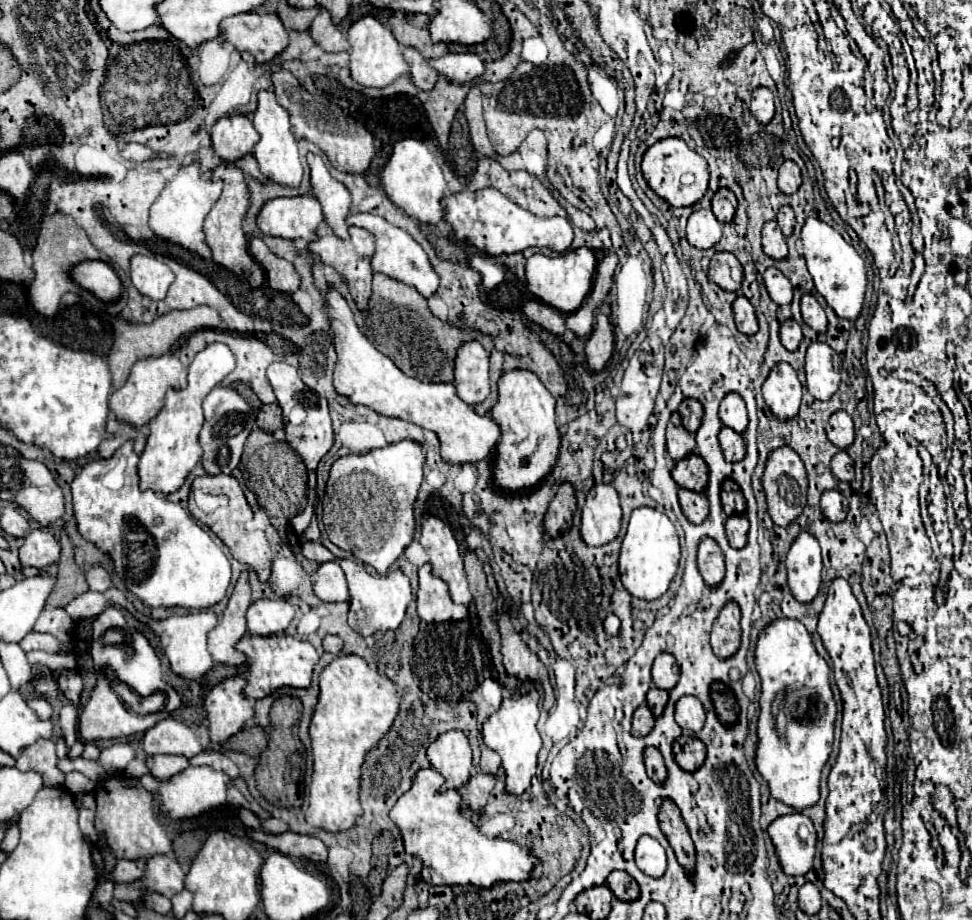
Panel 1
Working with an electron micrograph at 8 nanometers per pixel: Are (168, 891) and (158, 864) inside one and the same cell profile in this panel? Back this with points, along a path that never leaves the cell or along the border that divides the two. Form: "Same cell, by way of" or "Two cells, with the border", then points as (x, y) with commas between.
Same cell, by way of (161, 878)

